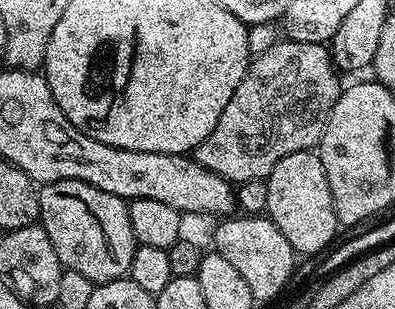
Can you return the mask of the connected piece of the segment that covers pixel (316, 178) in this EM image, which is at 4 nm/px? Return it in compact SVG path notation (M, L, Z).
M297 151L293 155L285 155L265 180L269 191L266 216L279 228L281 235L289 239L296 254L322 254L332 244L330 241L334 239L335 232L340 232L341 226L318 152Z

